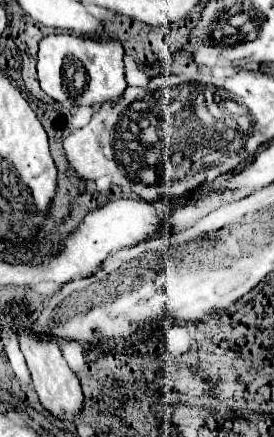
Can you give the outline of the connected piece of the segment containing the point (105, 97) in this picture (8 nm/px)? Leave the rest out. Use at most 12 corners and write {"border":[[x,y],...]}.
{"border":[[53,34],[39,42],[41,90],[99,108],[125,90],[123,46]]}

